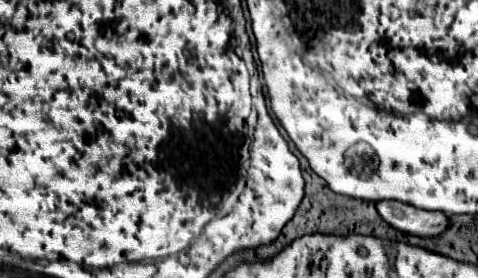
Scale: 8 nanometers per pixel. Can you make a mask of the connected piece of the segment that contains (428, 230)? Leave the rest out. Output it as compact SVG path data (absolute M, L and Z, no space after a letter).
M378 201L376 211L393 228L422 237L438 235L448 227L444 213L418 209L402 201Z

